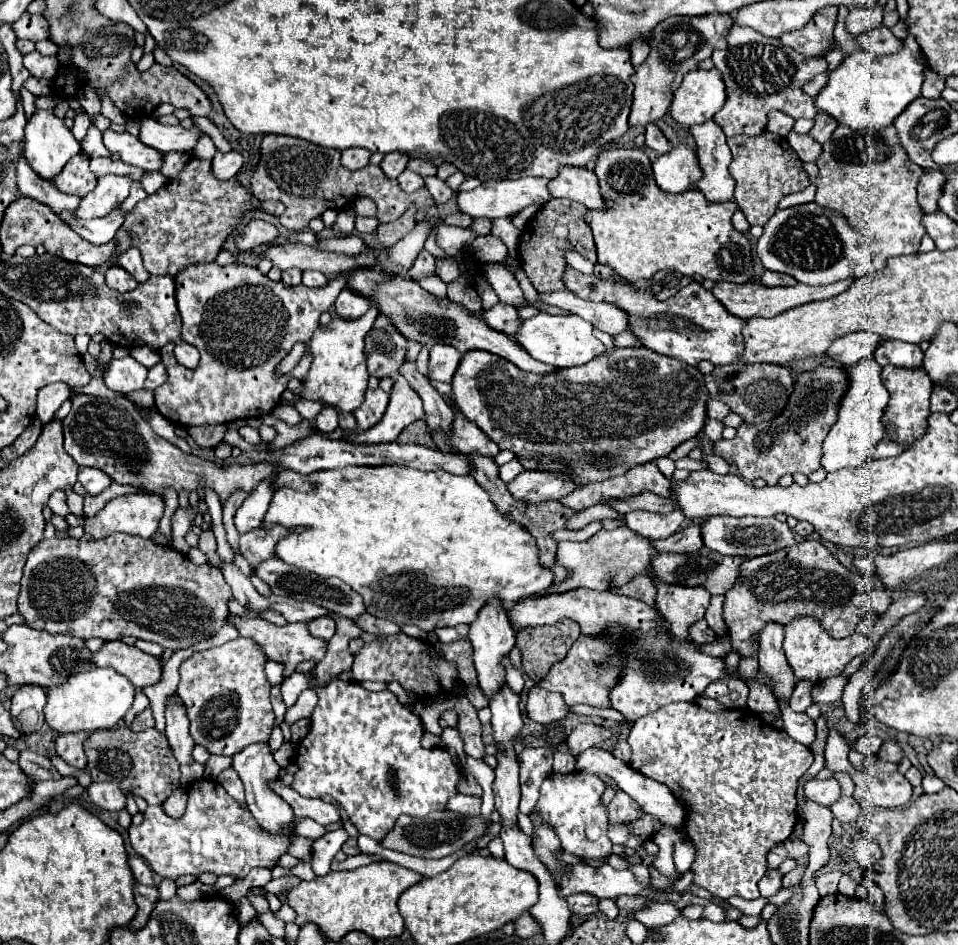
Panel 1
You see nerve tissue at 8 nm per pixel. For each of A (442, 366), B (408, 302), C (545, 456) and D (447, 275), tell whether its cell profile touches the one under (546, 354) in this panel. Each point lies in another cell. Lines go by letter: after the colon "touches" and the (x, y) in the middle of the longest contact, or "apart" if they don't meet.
A: apart
B: touches (531, 355)
C: touches (582, 364)
D: apart

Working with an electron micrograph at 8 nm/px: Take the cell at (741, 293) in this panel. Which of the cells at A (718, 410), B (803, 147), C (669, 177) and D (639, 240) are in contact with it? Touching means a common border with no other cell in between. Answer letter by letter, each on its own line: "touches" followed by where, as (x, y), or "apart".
A: apart
B: apart
C: apart
D: touches (734, 282)

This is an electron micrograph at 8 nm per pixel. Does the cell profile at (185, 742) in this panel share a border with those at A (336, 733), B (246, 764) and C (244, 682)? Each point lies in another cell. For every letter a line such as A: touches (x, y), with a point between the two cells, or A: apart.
A: apart
B: apart
C: touches (187, 718)

